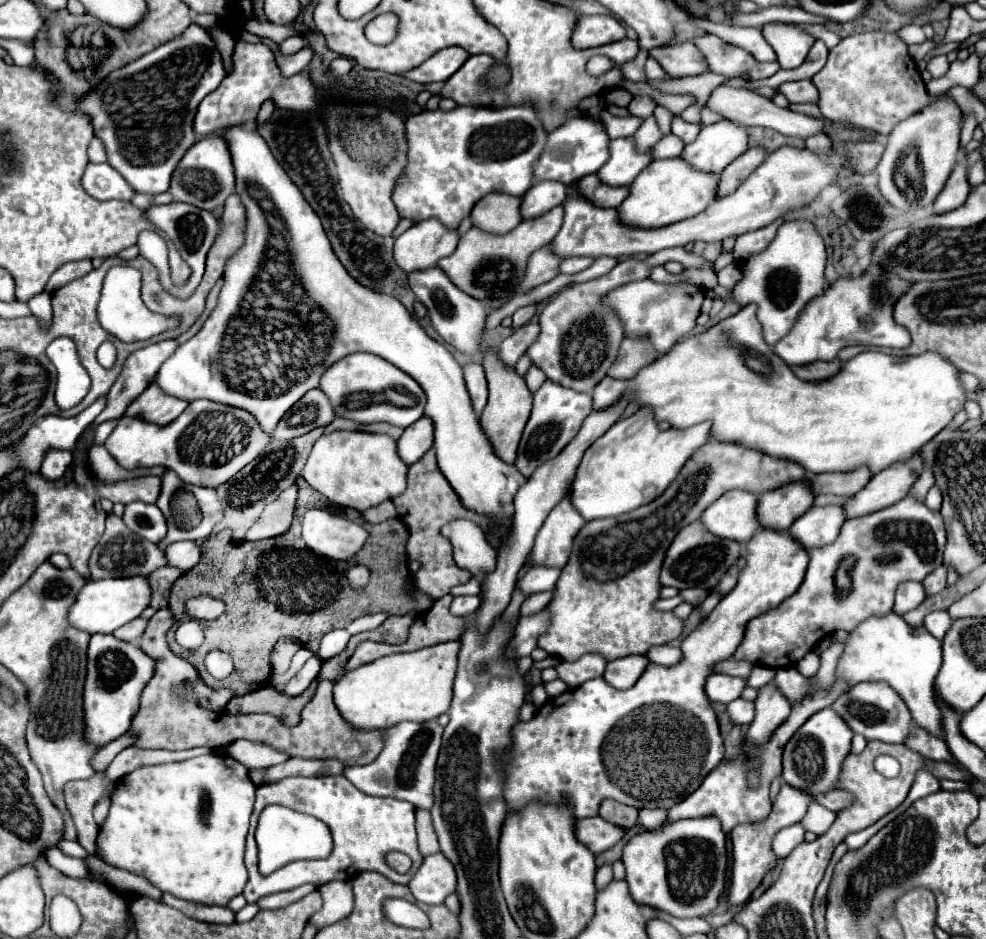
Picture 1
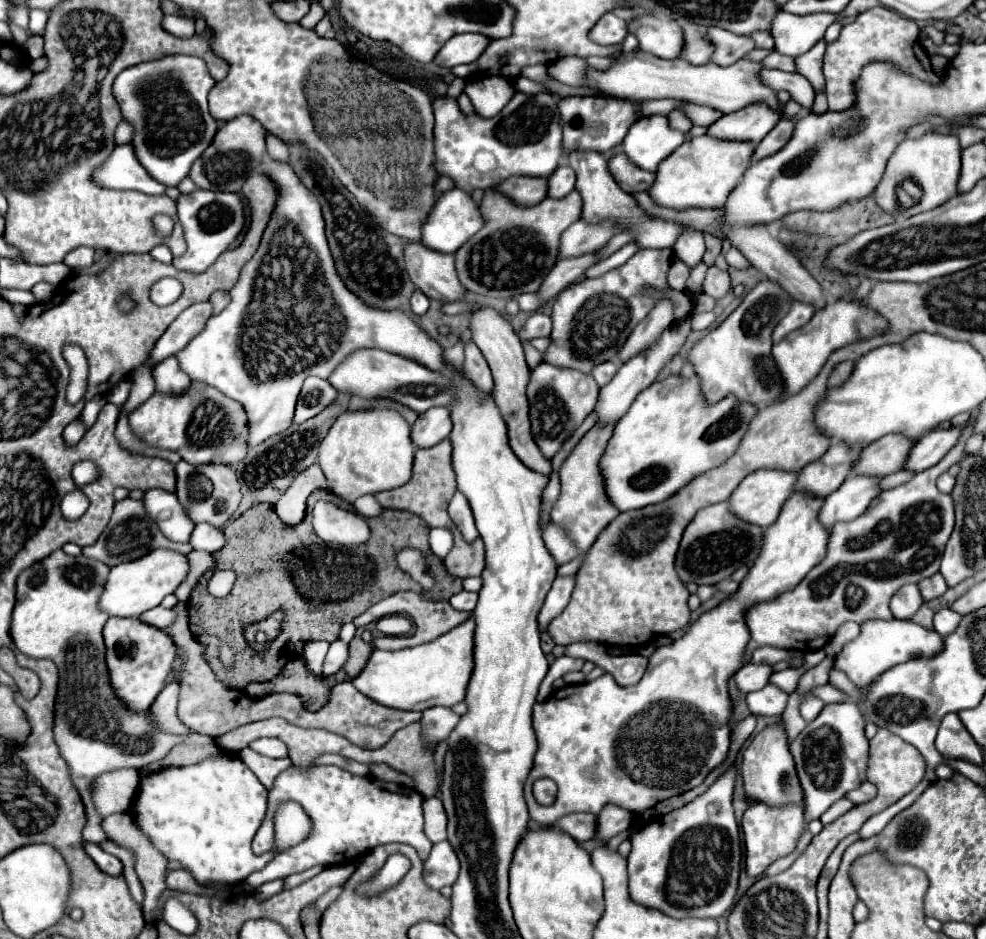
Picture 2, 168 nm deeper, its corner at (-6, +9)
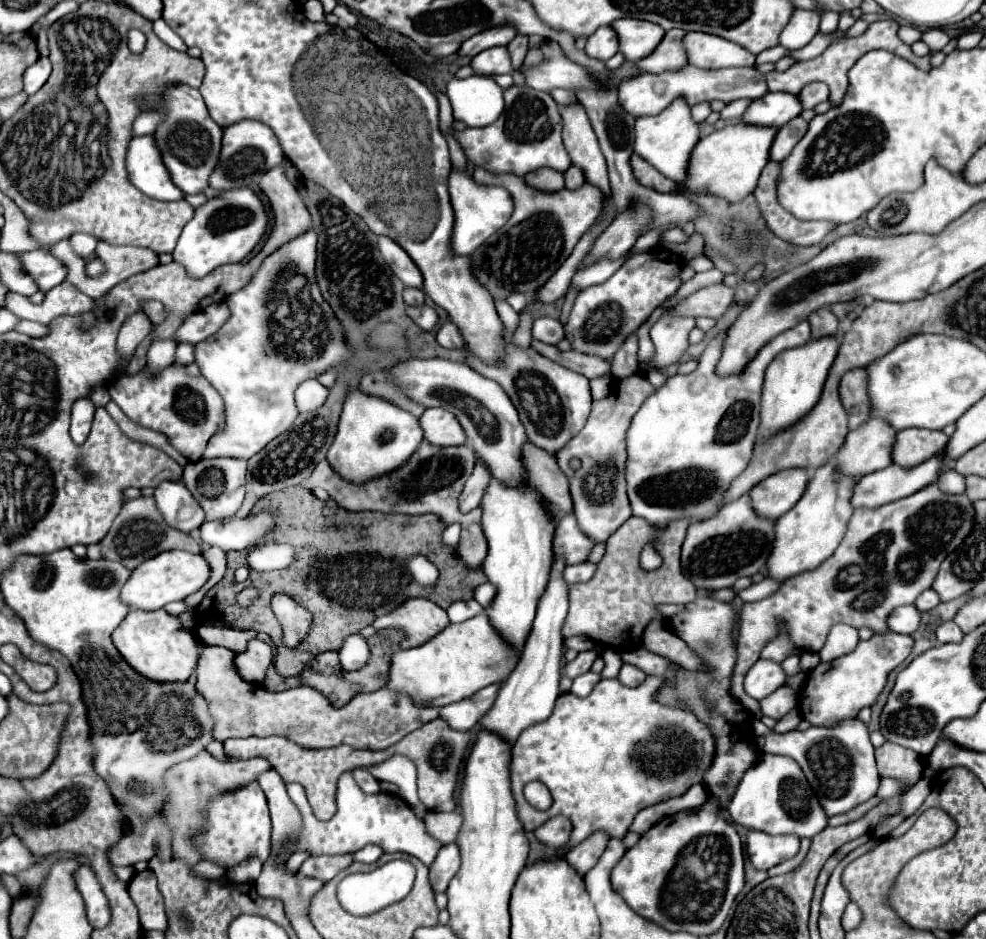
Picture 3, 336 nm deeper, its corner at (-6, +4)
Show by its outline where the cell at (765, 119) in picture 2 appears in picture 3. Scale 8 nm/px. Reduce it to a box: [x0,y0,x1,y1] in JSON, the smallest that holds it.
[743,93,803,129]

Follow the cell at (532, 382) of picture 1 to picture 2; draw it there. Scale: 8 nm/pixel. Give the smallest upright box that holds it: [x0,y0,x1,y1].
[523,342,543,368]

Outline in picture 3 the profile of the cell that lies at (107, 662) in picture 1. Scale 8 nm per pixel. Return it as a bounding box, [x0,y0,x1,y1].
[113,609,203,681]

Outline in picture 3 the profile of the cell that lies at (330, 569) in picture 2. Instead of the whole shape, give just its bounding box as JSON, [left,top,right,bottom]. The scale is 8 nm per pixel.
[197,487,487,677]

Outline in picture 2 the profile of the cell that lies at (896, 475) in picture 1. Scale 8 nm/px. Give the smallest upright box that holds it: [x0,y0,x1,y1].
[903,426,963,474]

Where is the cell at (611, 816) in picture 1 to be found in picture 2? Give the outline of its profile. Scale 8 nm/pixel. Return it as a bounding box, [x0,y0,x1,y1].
[595,804,633,842]

